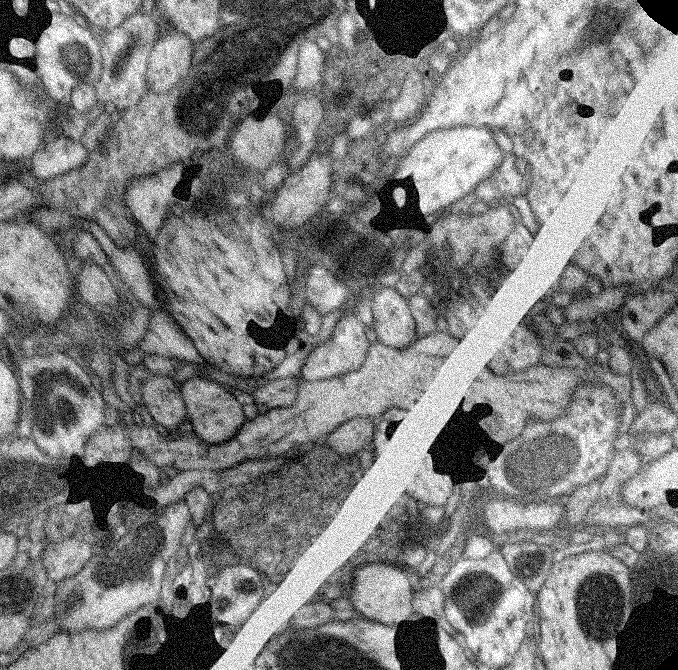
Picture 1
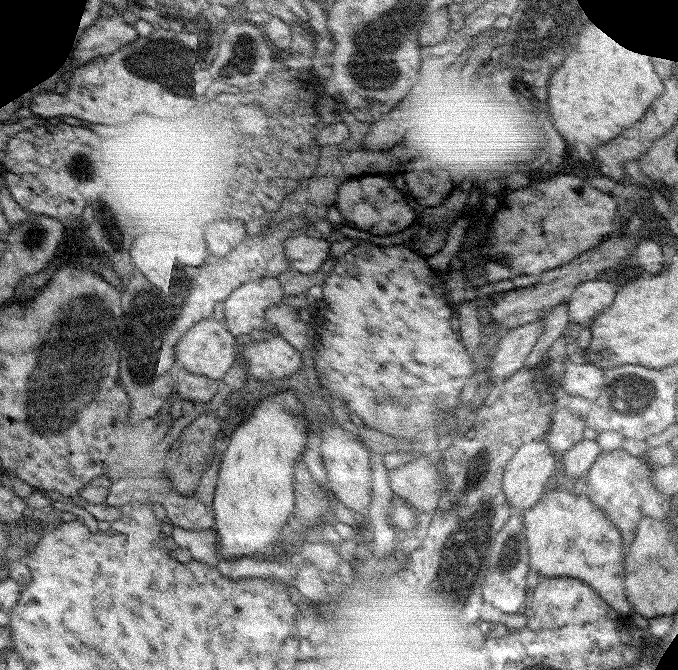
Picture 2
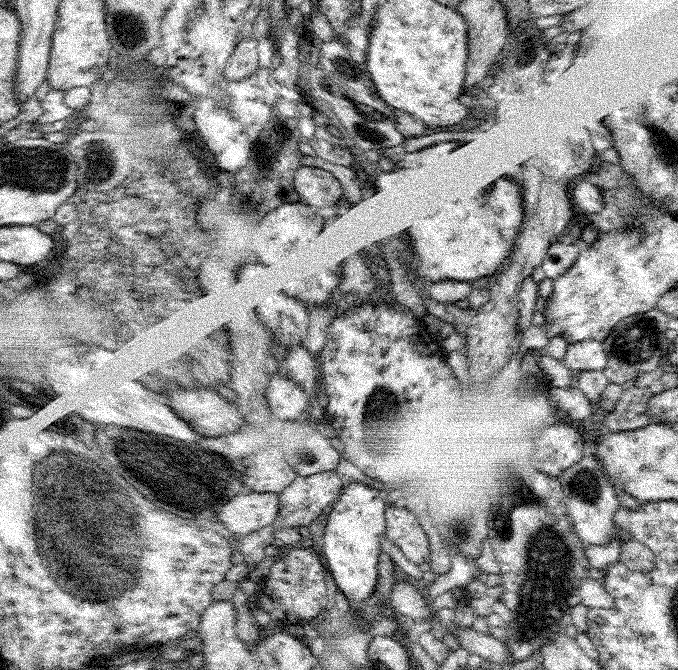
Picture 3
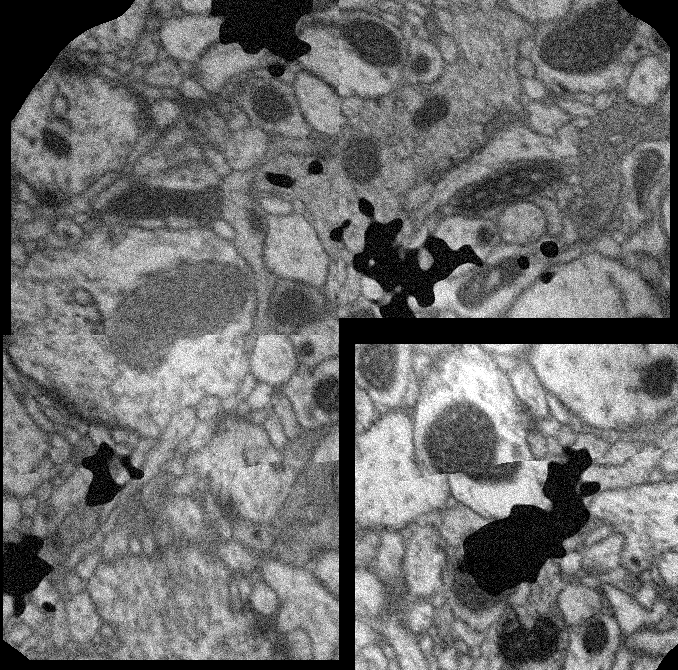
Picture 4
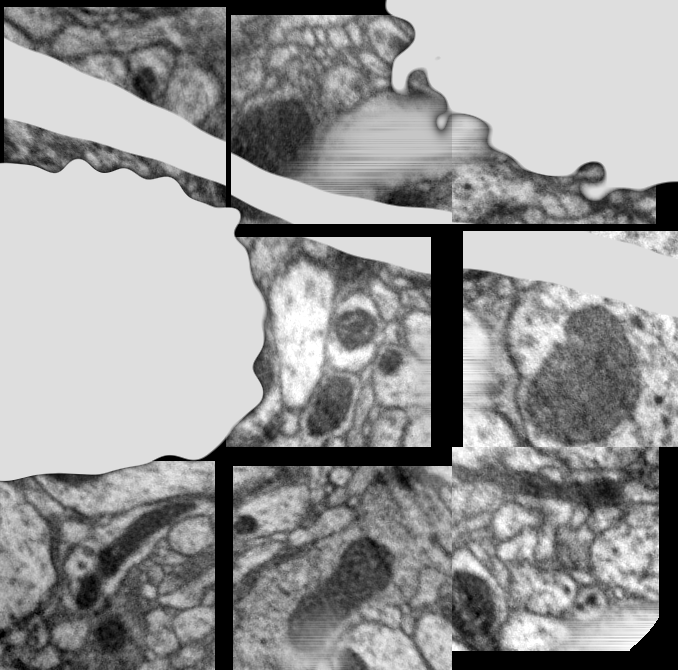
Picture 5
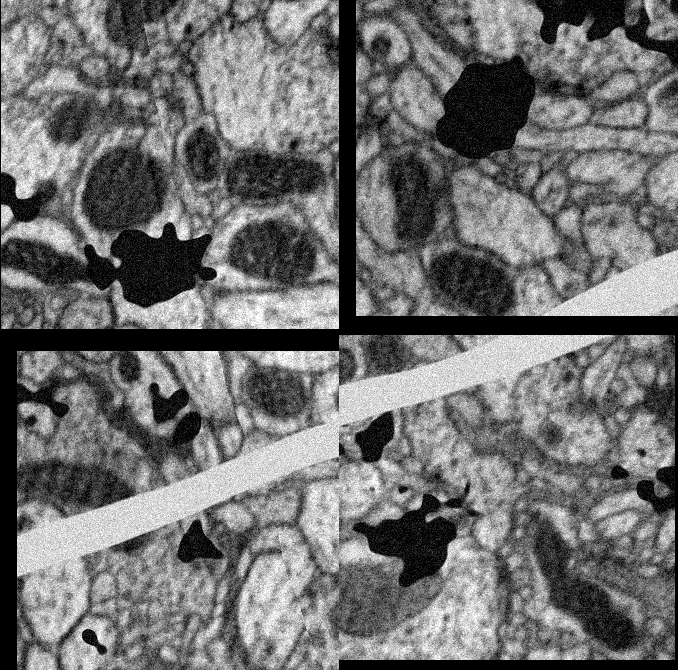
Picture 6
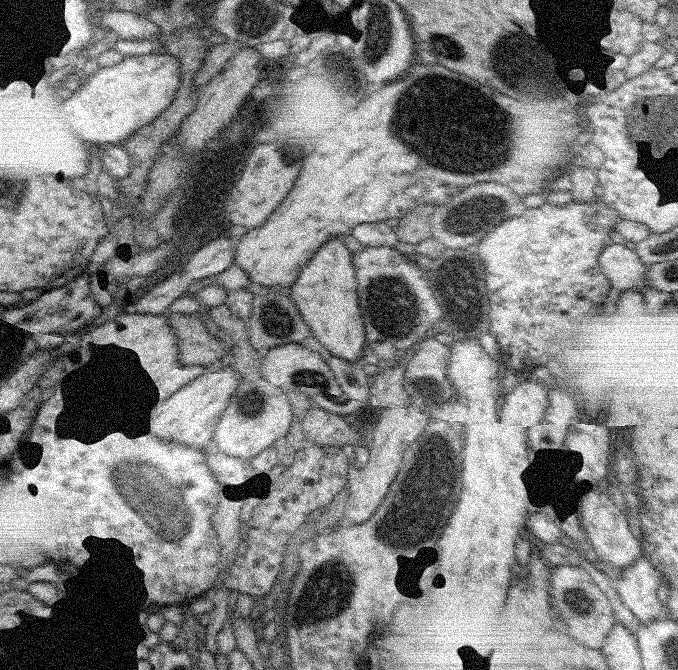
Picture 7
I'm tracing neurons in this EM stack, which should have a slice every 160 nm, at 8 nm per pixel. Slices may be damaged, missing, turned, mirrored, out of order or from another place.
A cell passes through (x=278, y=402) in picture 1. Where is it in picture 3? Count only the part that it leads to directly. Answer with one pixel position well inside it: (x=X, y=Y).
(x=285, y=400)

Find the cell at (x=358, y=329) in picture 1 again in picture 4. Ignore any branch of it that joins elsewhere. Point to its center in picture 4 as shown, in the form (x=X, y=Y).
(x=316, y=336)

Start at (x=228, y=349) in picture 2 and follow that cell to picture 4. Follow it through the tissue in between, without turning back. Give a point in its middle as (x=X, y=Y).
(x=273, y=359)

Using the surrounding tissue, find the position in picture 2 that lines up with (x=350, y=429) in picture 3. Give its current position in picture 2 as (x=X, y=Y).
(x=328, y=326)

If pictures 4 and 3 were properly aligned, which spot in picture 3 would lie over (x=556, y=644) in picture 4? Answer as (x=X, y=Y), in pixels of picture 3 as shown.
(x=561, y=506)

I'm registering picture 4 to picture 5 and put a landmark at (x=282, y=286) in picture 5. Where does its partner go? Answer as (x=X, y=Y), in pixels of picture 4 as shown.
(x=430, y=493)

